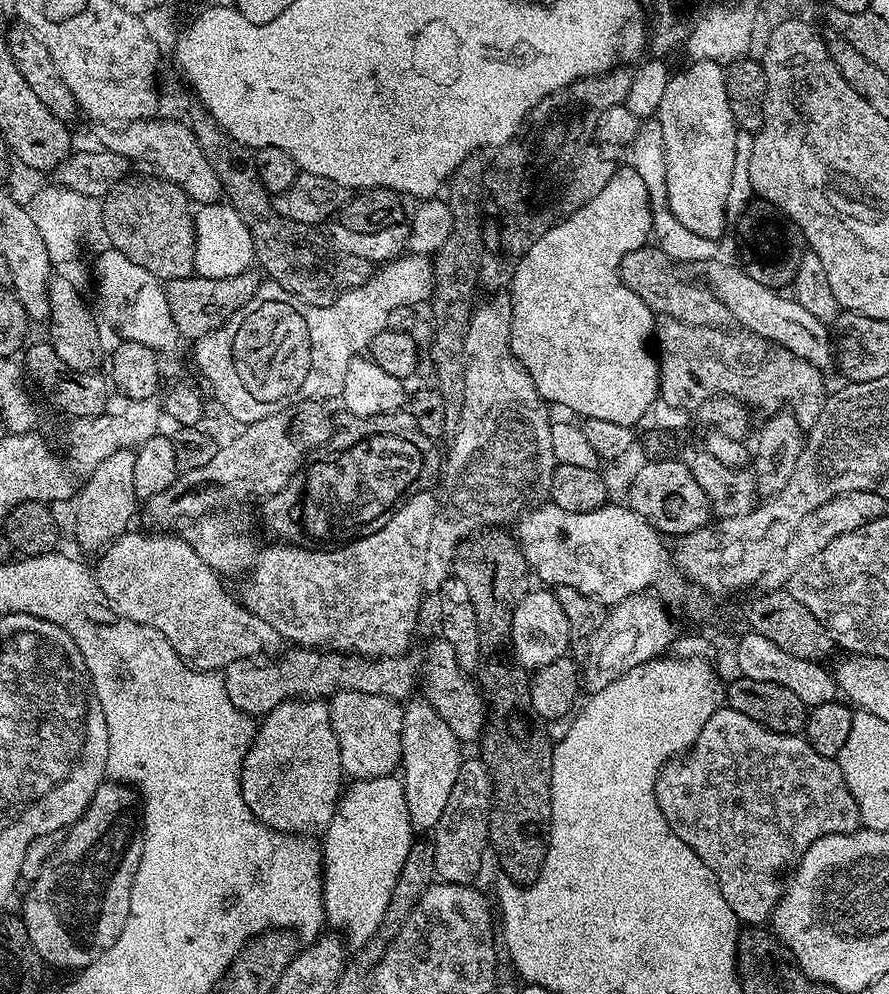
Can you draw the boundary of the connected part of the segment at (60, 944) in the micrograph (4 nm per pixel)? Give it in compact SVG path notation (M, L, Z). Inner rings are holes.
M100 784L90 806L67 829L64 838L64 845L56 852L57 864L49 863L40 877L27 885L22 919L30 942L45 965L79 970L88 968L90 962L106 954L106 950L118 942L122 926L126 926L126 918L130 914L130 886L134 886L134 874L138 874L138 862L142 858L144 845L140 793L130 784Z

